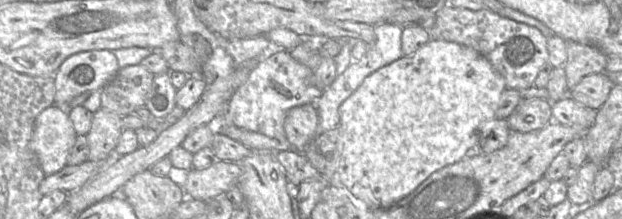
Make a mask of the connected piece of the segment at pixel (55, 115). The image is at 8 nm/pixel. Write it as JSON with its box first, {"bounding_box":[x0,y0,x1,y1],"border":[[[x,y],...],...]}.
{"bounding_box":[31,105,76,175],"border":[[[57,105],[39,113],[34,122],[31,149],[45,175],[54,174],[67,165],[76,136],[68,114]]]}

